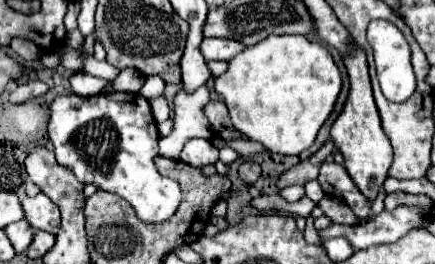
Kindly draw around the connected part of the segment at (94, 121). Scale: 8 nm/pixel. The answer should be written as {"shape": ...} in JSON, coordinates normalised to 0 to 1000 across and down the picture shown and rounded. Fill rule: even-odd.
{"shape":[[[267,345],[244,360],[225,352],[211,367],[143,360],[120,383],[115,420],[120,436],[110,473],[110,511],[124,542],[129,602],[138,625],[161,633],[189,693],[216,693],[239,723],[276,739],[308,784],[317,830],[331,845],[377,845],[405,807],[418,761],[418,723],[405,686],[368,663],[354,625],[354,595],[363,587],[363,489],[345,420],[345,390],[326,360],[267,352]]]}

